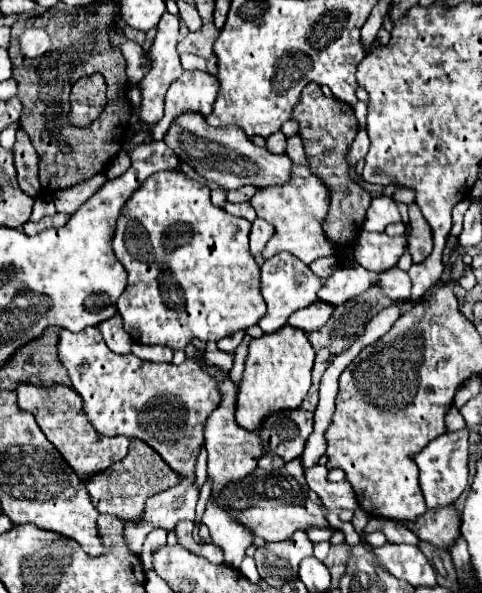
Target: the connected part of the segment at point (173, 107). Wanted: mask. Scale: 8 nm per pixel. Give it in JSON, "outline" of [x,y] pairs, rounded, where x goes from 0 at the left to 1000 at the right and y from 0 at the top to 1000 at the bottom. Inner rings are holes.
{"outline":[[[384,120],[376,133],[367,133],[367,140],[359,140],[359,147],[351,147],[342,160],[342,197],[324,209],[284,209],[276,219],[280,224],[290,219],[313,219],[317,234],[334,238],[342,231],[342,221],[351,221],[355,207],[371,194],[400,187],[429,197],[442,184],[450,153],[454,143],[442,126],[421,120]]]}

